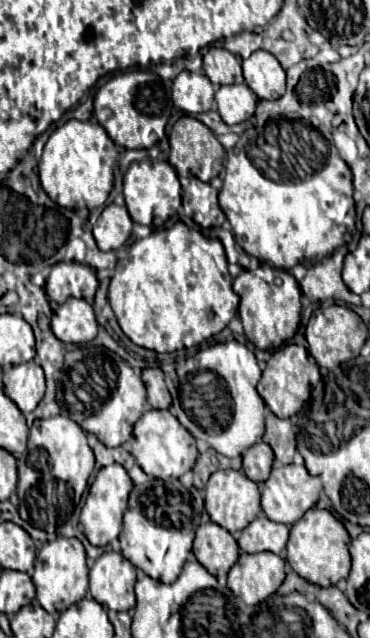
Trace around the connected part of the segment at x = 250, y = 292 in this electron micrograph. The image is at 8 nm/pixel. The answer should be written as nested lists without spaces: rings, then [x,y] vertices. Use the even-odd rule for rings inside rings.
[[[261,264],[254,271],[243,269],[235,281],[233,291],[241,297],[239,317],[243,321],[243,329],[247,339],[257,349],[279,349],[285,341],[289,341],[299,327],[301,321],[301,289],[292,275],[287,277],[289,283],[283,287],[275,284],[275,270],[268,264]]]

